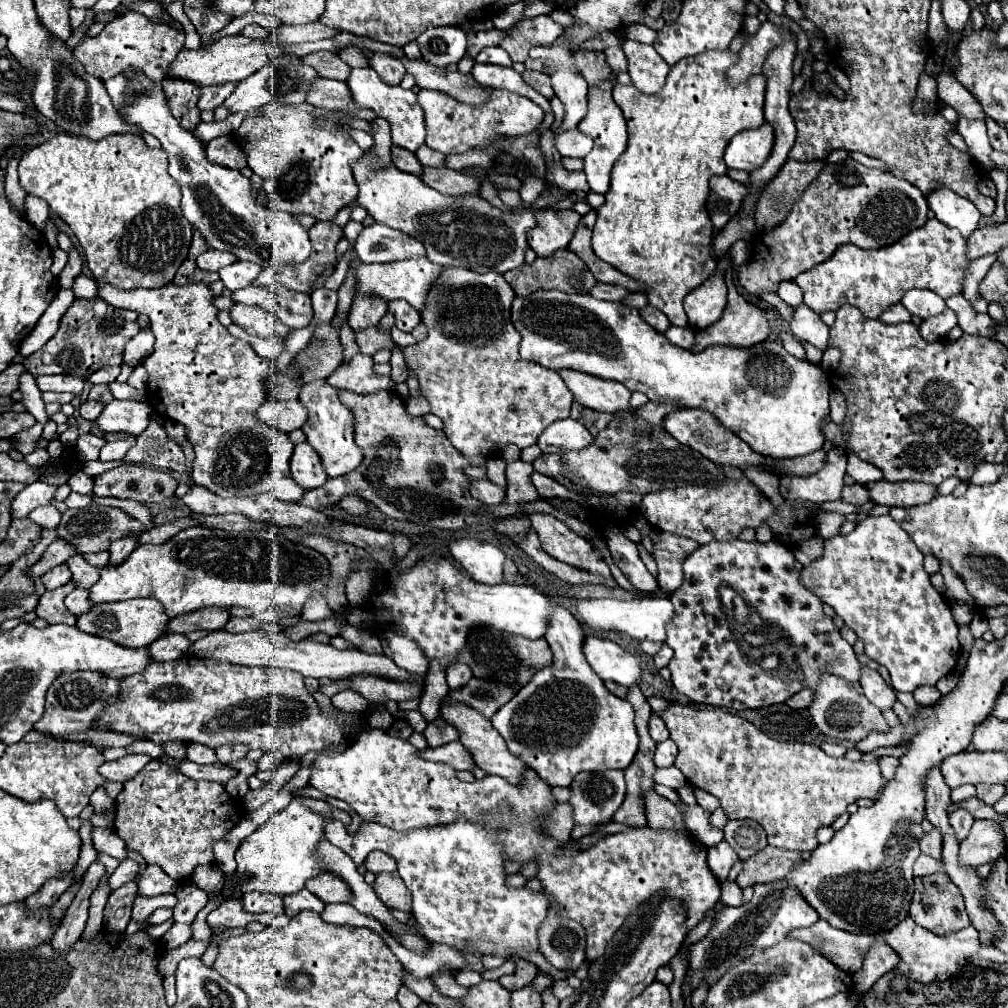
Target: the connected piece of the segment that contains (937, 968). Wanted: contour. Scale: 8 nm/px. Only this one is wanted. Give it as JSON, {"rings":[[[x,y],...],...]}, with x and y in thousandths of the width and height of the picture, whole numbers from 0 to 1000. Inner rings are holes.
{"rings":[[[898,911],[886,923],[882,923],[878,927],[878,935],[894,948],[894,954],[892,954],[890,960],[894,964],[898,964],[898,968],[892,968],[890,972],[884,974],[884,980],[888,984],[892,984],[902,972],[910,972],[910,974],[916,974],[916,976],[939,972],[941,968],[945,968],[957,956],[957,952],[961,948],[965,948],[969,944],[969,938],[971,938],[969,923],[965,919],[959,919],[951,925],[945,925],[945,927],[939,927],[939,929],[930,929],[930,927],[910,919],[904,911]]]}

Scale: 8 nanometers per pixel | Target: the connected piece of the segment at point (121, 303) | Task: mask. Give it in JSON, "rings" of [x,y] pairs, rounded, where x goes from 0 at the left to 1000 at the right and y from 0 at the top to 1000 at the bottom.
{"rings":[[[98,282],[98,296],[116,306],[134,308],[146,312],[154,331],[154,347],[144,355],[142,363],[148,369],[146,399],[158,413],[172,415],[186,425],[186,435],[193,444],[193,458],[189,474],[193,480],[207,484],[215,492],[251,492],[267,488],[275,496],[295,498],[301,494],[303,484],[293,480],[287,468],[287,456],[291,450],[291,438],[285,431],[265,425],[261,417],[253,415],[253,409],[265,399],[265,377],[269,361],[265,355],[253,351],[249,341],[231,335],[225,325],[215,317],[215,306],[211,304],[211,292],[203,282],[184,282],[154,288],[116,288],[108,282]]]}

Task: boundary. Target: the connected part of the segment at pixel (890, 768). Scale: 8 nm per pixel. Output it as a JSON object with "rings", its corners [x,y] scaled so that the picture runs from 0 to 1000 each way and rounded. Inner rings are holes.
{"rings":[[[876,750],[876,752],[872,752],[870,756],[872,756],[872,760],[874,760],[874,766],[876,766],[876,770],[878,770],[880,774],[888,772],[888,766],[890,766],[890,762],[892,762],[892,754],[890,754],[890,752]]]}

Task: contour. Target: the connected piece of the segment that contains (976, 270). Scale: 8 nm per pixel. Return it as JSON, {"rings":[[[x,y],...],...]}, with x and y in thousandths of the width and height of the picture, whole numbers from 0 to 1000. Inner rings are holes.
{"rings":[[[979,252],[979,254],[973,254],[971,258],[965,258],[959,264],[957,276],[955,276],[955,292],[959,298],[969,294],[969,286],[971,286],[975,274],[981,270],[981,266],[985,264],[987,258],[989,258],[989,252]]]}

